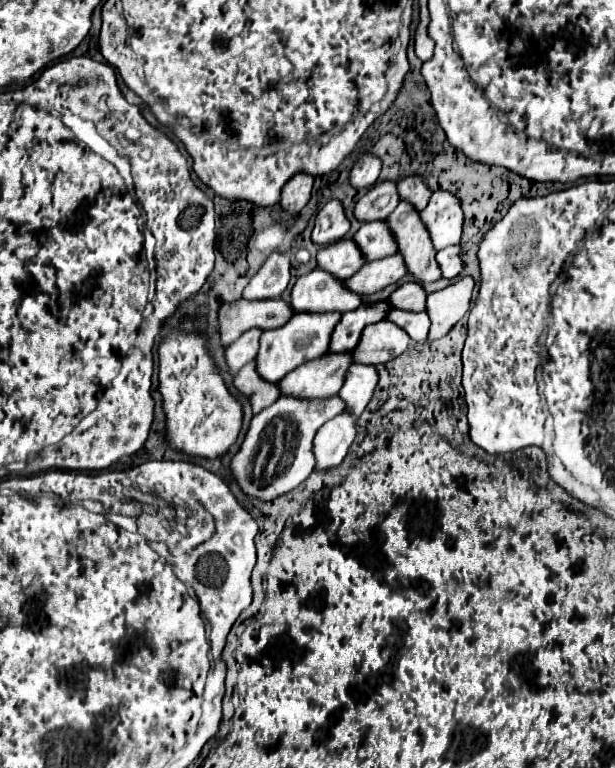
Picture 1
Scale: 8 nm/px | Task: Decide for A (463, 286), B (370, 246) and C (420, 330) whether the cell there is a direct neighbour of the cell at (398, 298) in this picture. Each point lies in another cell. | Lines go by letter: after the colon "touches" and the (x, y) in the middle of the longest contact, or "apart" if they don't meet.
A: touches (425, 301)
B: apart
C: touches (408, 310)

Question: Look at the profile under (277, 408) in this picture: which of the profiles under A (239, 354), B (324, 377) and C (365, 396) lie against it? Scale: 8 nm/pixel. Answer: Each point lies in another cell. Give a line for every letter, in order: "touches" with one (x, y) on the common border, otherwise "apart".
A: apart
B: touches (309, 397)
C: touches (342, 400)

